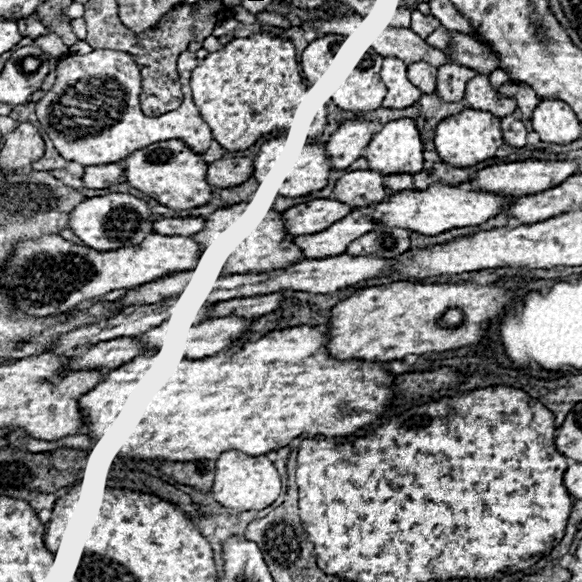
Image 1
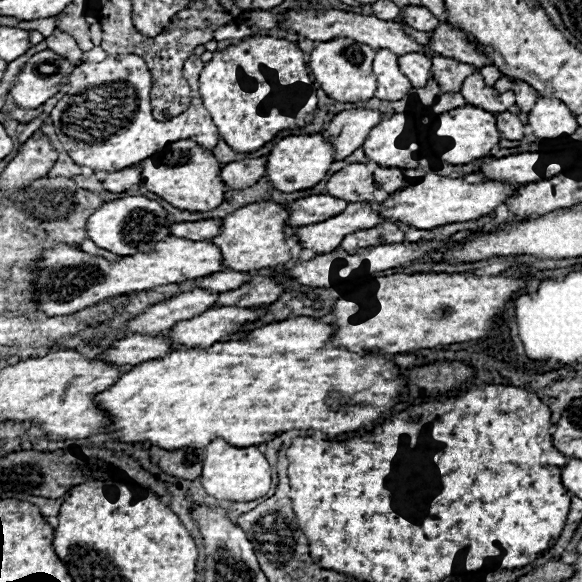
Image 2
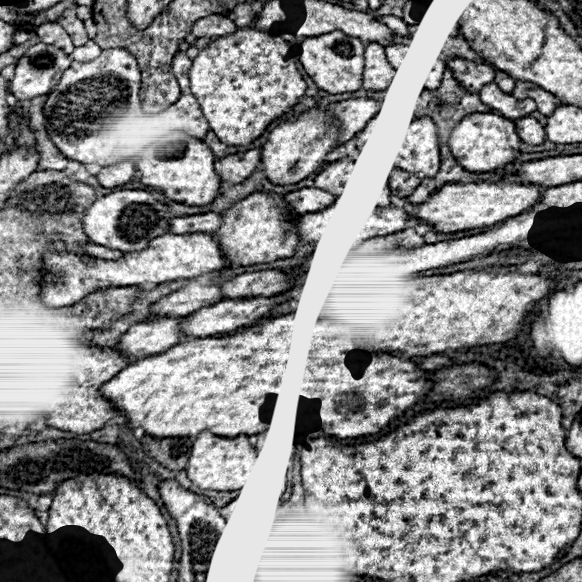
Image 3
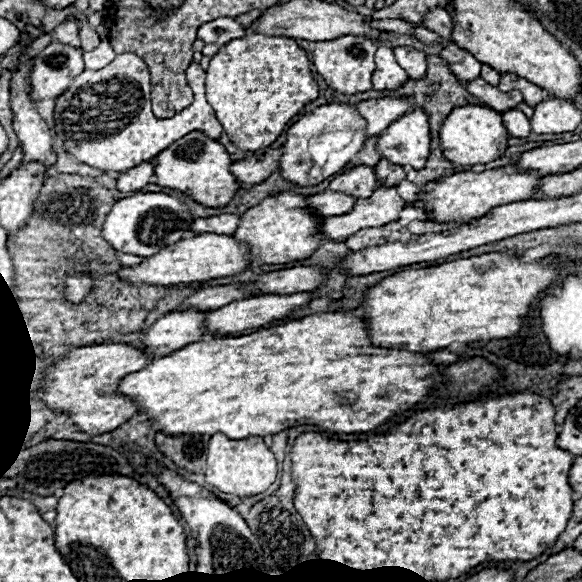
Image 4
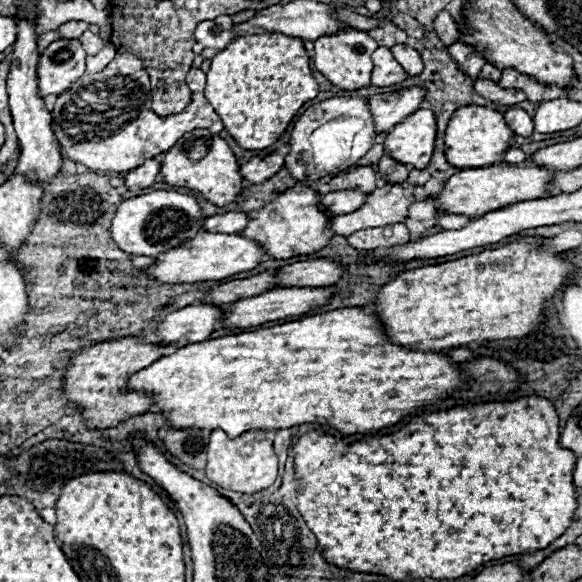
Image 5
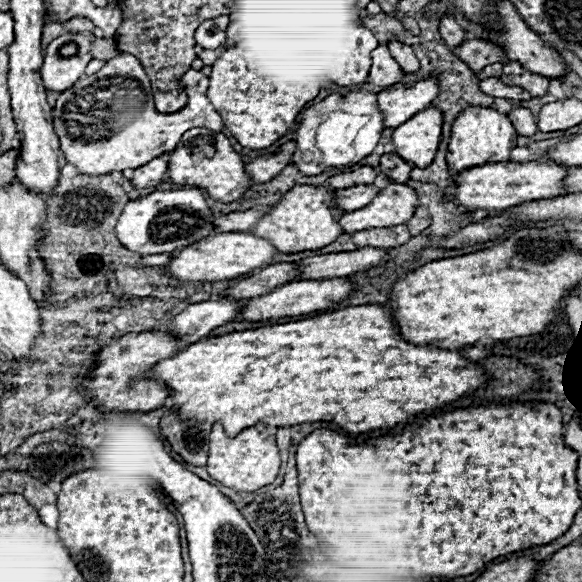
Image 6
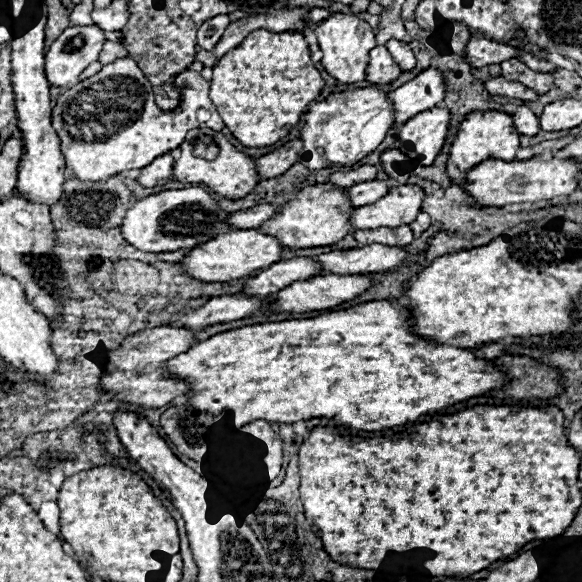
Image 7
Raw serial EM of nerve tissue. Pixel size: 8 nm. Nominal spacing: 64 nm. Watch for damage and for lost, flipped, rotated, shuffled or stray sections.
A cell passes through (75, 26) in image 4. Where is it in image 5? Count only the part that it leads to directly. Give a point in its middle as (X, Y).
(74, 29)

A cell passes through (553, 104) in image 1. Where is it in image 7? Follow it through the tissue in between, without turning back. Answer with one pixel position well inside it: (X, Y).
(562, 115)

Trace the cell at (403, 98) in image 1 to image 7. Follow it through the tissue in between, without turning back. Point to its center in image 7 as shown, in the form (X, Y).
(381, 70)

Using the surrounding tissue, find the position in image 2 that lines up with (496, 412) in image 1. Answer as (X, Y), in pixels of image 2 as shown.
(490, 409)

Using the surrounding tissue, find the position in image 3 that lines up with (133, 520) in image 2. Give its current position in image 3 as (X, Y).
(120, 515)

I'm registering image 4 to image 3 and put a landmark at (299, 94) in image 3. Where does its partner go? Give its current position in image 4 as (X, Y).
(311, 99)

